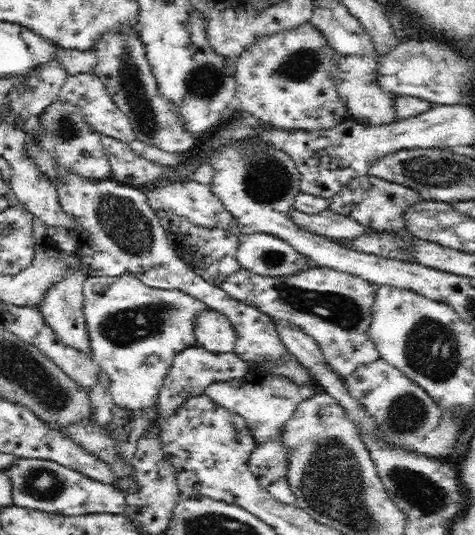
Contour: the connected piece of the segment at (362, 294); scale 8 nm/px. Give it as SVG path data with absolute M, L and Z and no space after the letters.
M316 266L293 274L261 276L241 267L240 271L224 281L221 288L231 298L257 307L275 319L283 319L298 325L300 329L317 341L325 360L342 378L352 375L361 365L374 363L381 358L380 352L371 338L371 333L369 333L373 320L373 303L379 286L357 275L341 272L328 266Z

